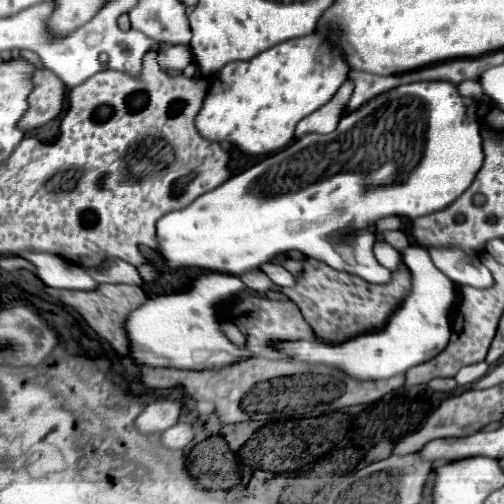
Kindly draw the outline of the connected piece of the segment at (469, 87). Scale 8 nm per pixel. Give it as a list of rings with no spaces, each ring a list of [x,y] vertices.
[[[466,80],[464,84],[460,84],[458,86],[458,92],[462,94],[462,96],[468,96],[468,98],[474,98],[474,100],[478,100],[480,96],[482,96],[482,88],[480,88],[480,84],[474,80]]]

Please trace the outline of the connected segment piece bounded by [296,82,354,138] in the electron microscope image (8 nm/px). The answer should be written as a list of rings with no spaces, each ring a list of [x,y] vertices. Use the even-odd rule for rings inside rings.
[[[344,82],[340,86],[340,90],[336,92],[336,96],[328,104],[324,104],[320,110],[312,112],[310,116],[306,116],[306,118],[302,118],[298,122],[296,138],[304,136],[304,134],[310,134],[310,132],[316,132],[316,134],[330,134],[330,132],[334,132],[336,126],[338,126],[338,120],[342,116],[342,110],[344,110],[346,102],[352,96],[352,90],[354,90],[352,82]]]

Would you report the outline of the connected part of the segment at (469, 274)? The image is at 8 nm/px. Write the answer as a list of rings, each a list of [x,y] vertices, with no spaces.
[[[436,248],[430,250],[430,258],[436,264],[438,270],[442,270],[446,276],[450,276],[458,286],[474,286],[474,288],[490,288],[494,284],[490,270],[478,260],[478,258],[470,258],[468,254],[464,254],[460,248]]]

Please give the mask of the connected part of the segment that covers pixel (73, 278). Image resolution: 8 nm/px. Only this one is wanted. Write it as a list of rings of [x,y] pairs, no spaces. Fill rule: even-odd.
[[[24,252],[26,258],[36,268],[36,276],[52,288],[64,290],[93,290],[98,284],[79,265],[68,264],[50,252]]]

